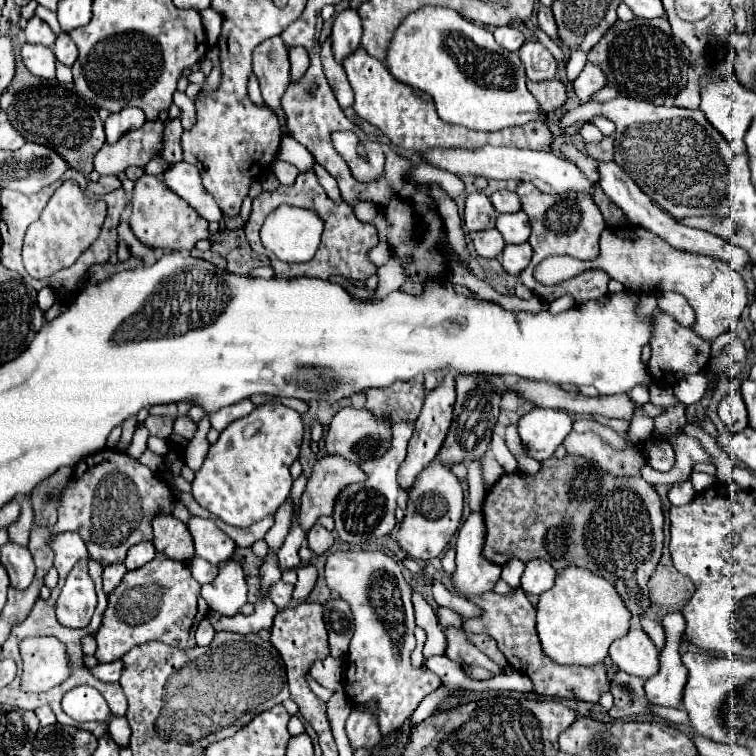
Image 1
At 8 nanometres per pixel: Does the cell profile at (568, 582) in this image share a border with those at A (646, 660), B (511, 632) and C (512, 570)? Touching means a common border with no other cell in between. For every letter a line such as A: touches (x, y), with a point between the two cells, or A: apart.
A: touches (615, 641)
B: touches (551, 657)
C: touches (522, 574)

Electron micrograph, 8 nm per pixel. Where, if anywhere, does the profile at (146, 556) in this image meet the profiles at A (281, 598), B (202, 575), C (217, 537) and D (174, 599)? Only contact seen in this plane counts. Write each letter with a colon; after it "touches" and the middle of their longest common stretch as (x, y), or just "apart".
A: apart
B: apart
C: apart
D: touches (144, 564)

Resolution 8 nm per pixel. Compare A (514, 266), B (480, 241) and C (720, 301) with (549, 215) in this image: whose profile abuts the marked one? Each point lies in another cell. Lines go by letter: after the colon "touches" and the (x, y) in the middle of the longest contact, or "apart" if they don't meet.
A: touches (531, 256)
B: apart
C: touches (568, 255)

